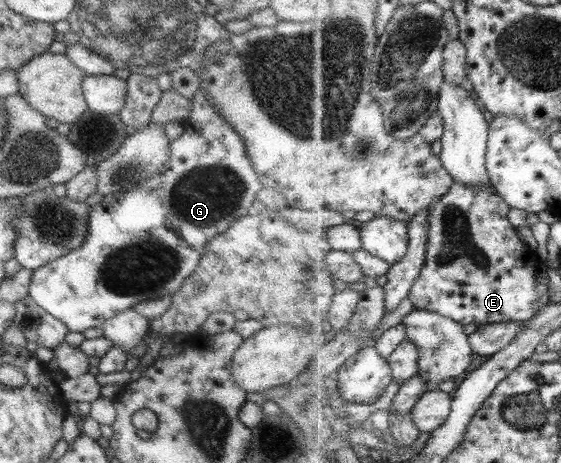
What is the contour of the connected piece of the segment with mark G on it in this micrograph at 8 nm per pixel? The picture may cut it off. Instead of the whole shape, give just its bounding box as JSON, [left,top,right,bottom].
[29,89,262,333]

